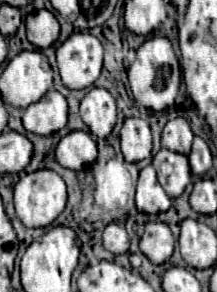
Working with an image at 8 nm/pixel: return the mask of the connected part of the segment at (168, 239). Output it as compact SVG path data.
M148 221L140 237L140 251L152 263L164 263L174 251L174 235L170 227L162 221Z

